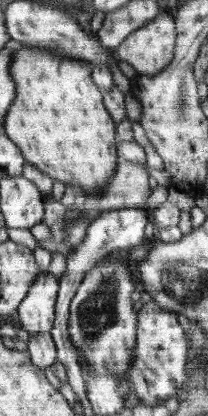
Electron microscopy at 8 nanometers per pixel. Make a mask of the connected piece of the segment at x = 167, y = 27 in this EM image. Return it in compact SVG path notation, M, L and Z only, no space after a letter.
M158 16L158 20L151 20L146 27L128 36L115 51L116 56L129 63L138 72L138 75L156 76L161 74L174 60L176 50L177 22L170 16Z

